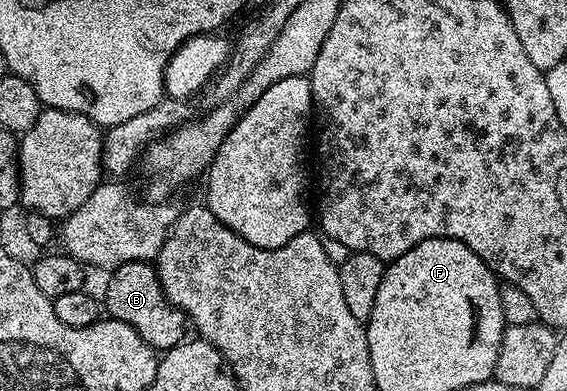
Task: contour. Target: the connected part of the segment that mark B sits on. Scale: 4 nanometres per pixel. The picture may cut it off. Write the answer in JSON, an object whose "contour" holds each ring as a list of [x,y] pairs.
{"contour":[[[145,261],[125,263],[121,267],[110,270],[107,281],[107,305],[105,301],[105,313],[108,318],[125,323],[145,339],[145,343],[156,351],[166,351],[173,348],[184,340],[183,325],[185,326],[184,314],[180,313],[163,294],[163,288],[159,286],[159,275],[155,272],[154,264]]]}

